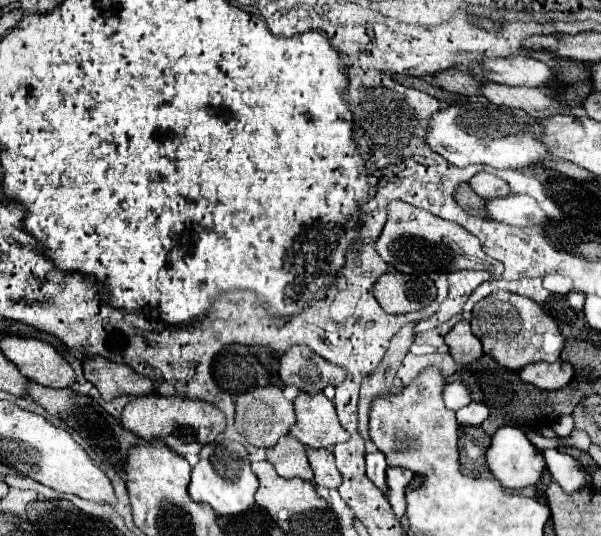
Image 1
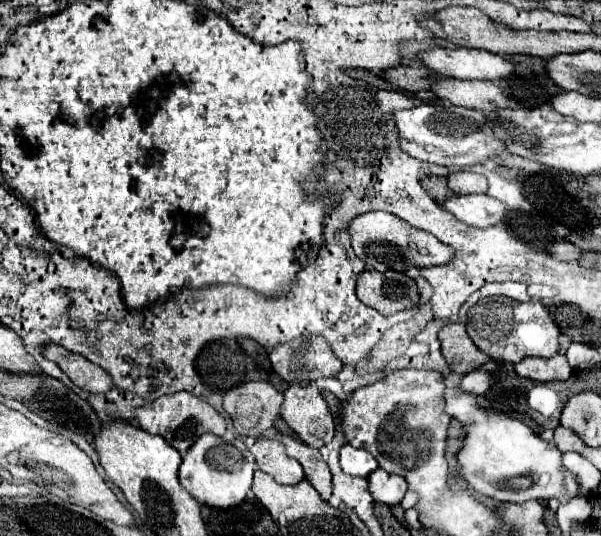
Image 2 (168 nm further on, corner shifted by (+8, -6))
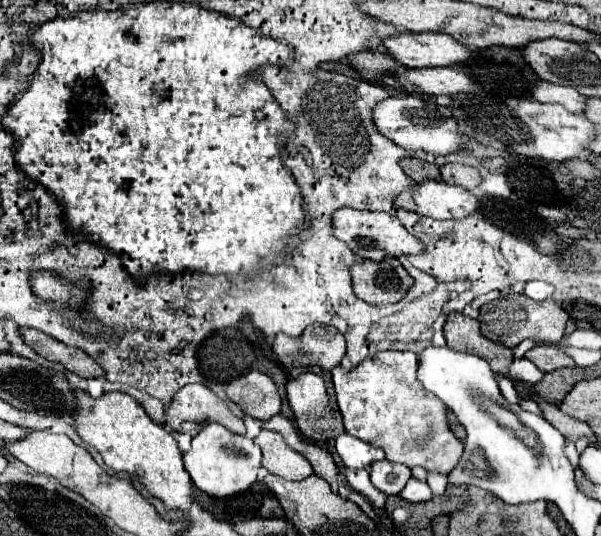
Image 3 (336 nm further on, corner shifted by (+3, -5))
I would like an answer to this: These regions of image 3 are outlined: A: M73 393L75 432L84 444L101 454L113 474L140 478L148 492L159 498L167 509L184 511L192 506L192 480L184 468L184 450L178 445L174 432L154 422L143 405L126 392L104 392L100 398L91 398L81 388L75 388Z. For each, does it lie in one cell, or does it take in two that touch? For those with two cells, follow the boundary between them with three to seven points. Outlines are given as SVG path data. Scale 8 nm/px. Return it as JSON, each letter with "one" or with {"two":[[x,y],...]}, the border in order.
{"A":"one"}

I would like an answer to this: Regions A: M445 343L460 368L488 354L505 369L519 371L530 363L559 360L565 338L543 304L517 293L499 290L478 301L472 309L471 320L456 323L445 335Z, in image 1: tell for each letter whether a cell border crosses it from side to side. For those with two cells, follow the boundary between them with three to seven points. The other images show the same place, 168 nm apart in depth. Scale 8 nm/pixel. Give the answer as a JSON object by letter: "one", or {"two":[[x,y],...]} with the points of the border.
{"A":{"two":[[470,321],[471,332],[481,342],[484,353]]}}

